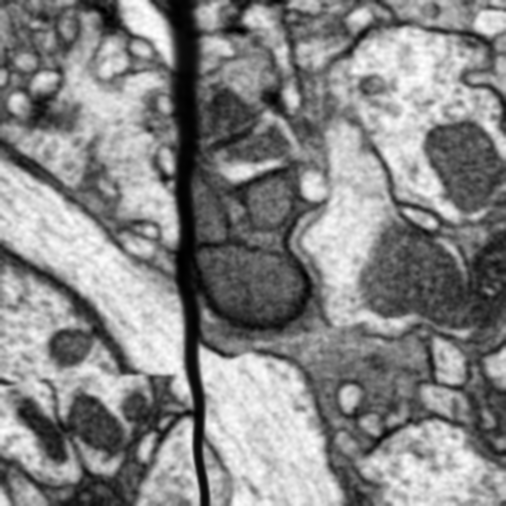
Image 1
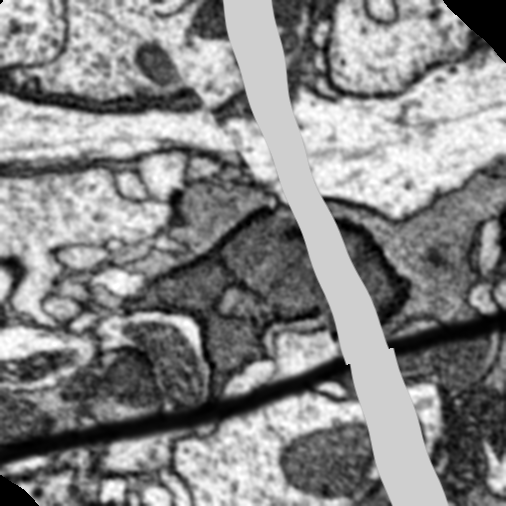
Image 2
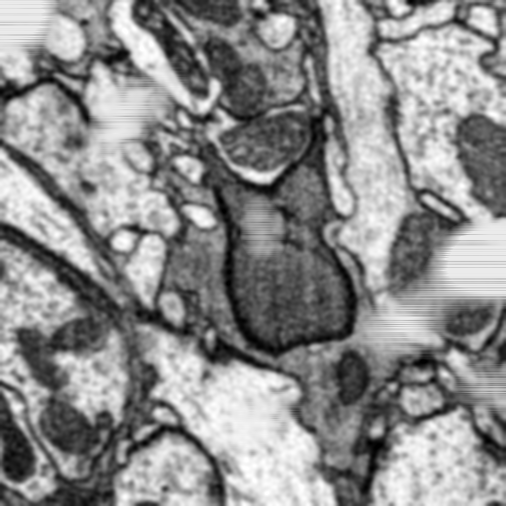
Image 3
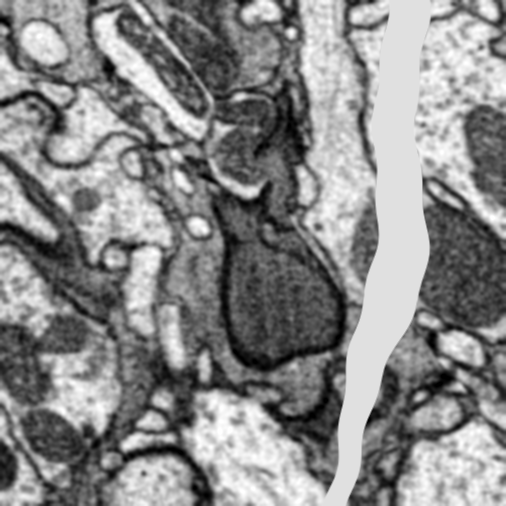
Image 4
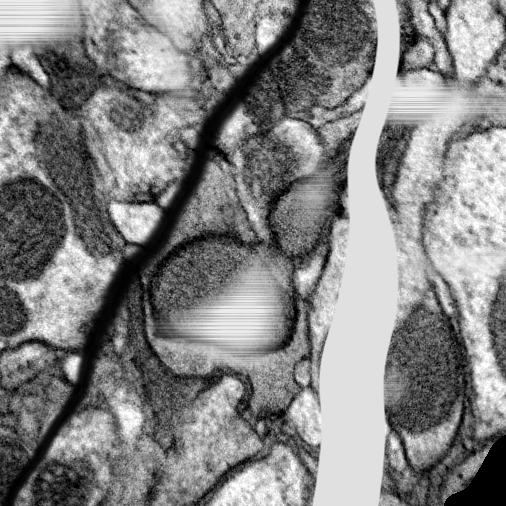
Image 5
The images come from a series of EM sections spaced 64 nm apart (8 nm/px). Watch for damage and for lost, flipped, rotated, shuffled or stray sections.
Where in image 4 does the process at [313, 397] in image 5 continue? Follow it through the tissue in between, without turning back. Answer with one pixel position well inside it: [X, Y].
[460, 346]

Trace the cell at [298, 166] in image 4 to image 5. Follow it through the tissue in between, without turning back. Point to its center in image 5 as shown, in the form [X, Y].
[306, 282]

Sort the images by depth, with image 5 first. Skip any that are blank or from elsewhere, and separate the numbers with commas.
5, 4, 3, 2, 1

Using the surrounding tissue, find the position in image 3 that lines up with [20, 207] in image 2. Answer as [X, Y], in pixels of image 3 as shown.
[72, 152]

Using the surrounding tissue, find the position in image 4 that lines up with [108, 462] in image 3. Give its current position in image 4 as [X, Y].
[93, 470]

